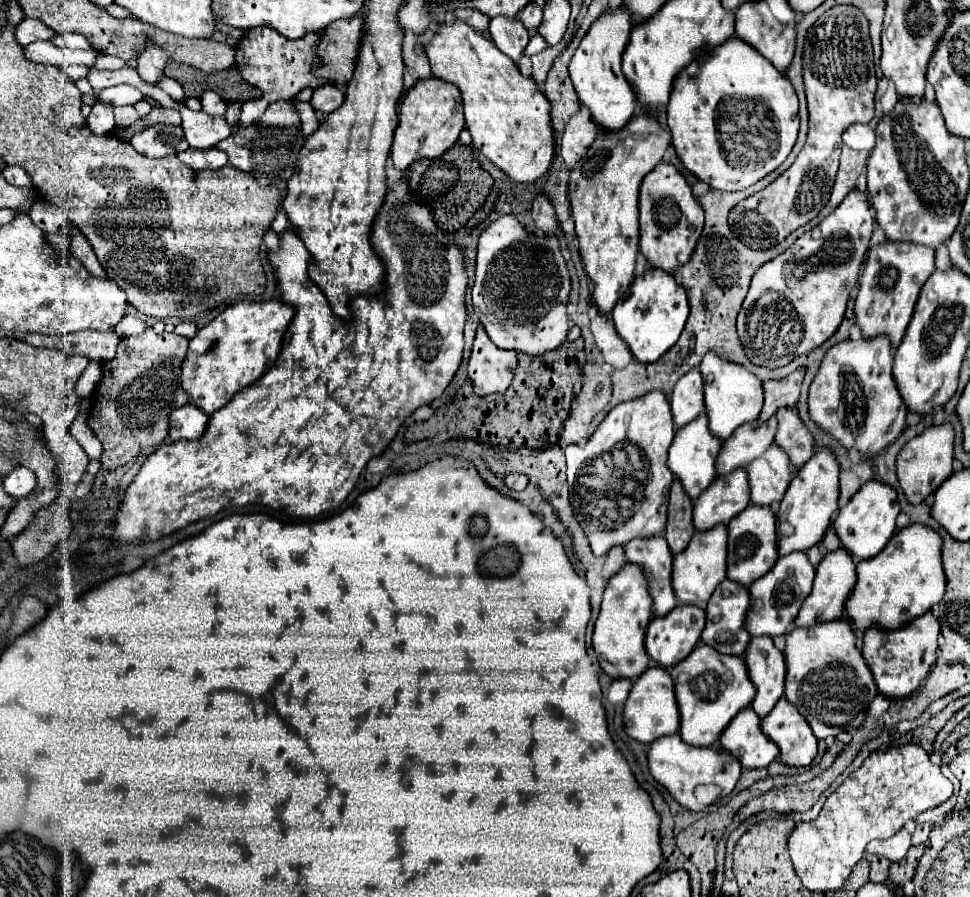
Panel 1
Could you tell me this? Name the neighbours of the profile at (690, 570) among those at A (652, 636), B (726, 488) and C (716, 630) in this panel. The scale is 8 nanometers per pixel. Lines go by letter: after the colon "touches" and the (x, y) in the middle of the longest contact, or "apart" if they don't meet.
A: touches (692, 605)
B: touches (712, 527)
C: touches (713, 591)

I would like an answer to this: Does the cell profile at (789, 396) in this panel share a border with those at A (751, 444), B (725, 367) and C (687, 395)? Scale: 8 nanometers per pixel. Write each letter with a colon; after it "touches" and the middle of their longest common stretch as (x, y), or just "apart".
A: touches (764, 421)
B: touches (763, 401)
C: apart

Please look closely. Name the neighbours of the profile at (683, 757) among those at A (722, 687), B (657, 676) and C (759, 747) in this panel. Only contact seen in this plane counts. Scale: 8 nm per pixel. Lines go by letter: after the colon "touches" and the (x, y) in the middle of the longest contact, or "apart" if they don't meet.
A: touches (694, 745)
B: touches (663, 736)
C: touches (732, 755)

